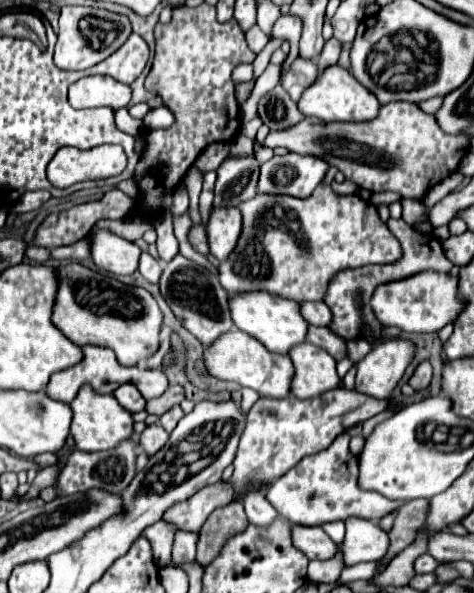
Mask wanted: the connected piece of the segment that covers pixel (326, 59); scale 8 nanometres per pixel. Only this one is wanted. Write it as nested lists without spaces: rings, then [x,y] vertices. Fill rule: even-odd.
[[[330,38],[330,40],[324,44],[322,54],[318,56],[318,68],[320,68],[320,72],[322,72],[324,68],[328,68],[328,66],[332,66],[332,64],[338,62],[340,50],[342,50],[342,44],[338,44],[336,38]]]

